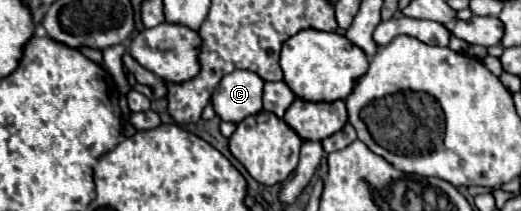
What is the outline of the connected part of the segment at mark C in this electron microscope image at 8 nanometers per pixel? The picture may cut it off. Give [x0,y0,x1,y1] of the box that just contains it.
[212,71,264,123]

